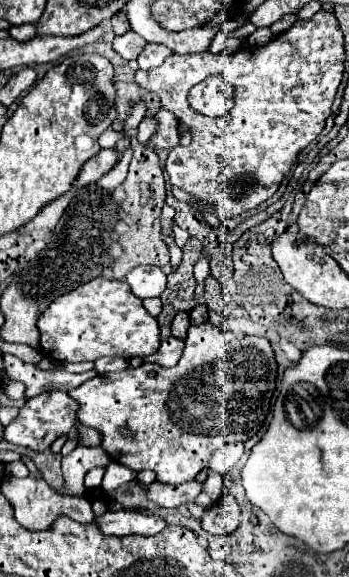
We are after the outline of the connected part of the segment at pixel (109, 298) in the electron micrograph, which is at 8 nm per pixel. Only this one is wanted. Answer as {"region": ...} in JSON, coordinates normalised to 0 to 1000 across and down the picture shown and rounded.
{"region":[[[289,480],[158,518],[112,549],[106,567],[117,574],[123,612],[181,629],[284,622],[295,615],[341,615],[358,622],[421,619],[461,594],[450,553],[415,539],[410,525],[375,508],[375,497],[358,487]]]}

